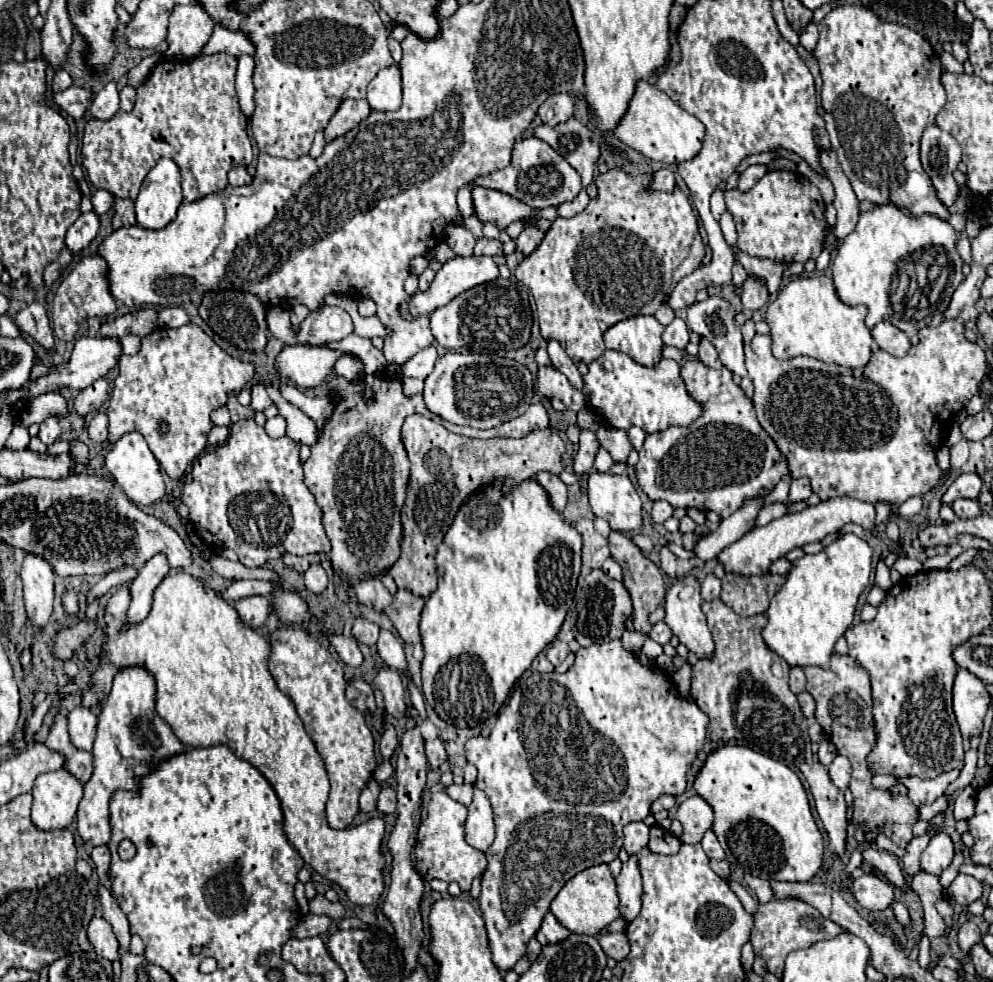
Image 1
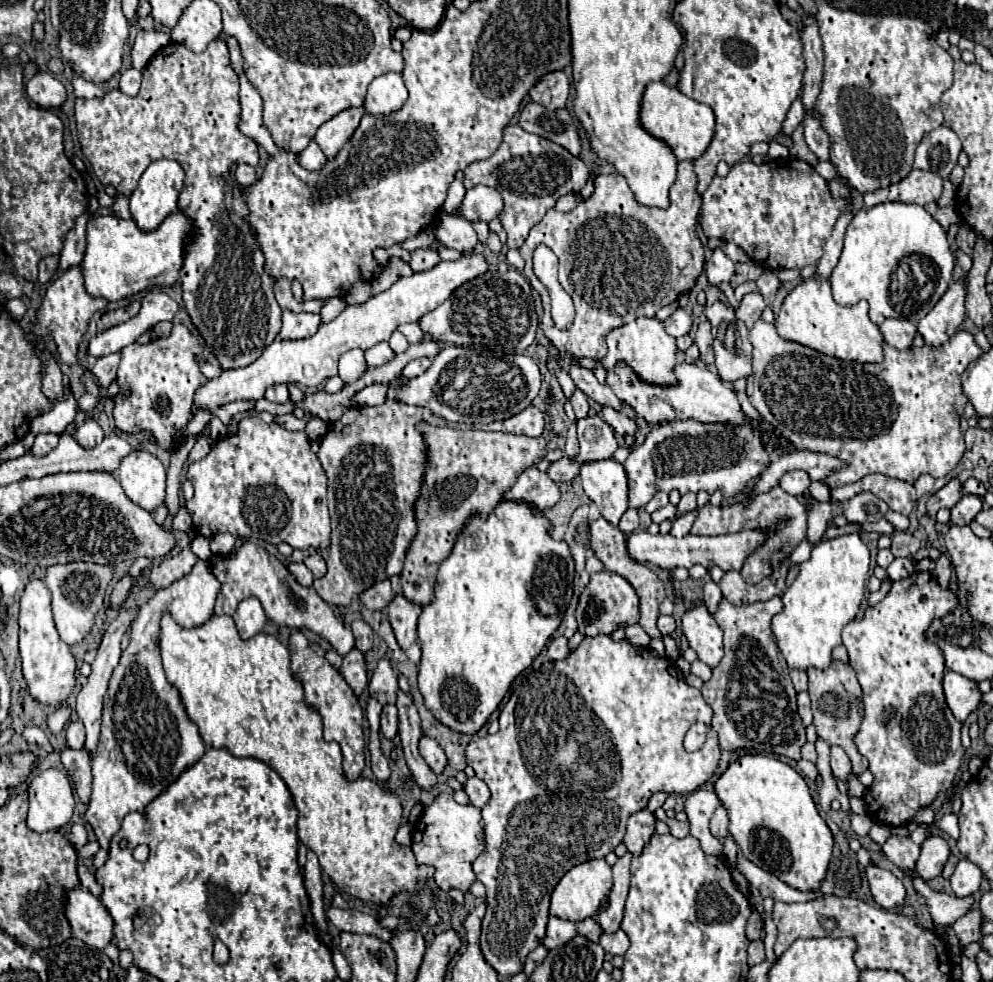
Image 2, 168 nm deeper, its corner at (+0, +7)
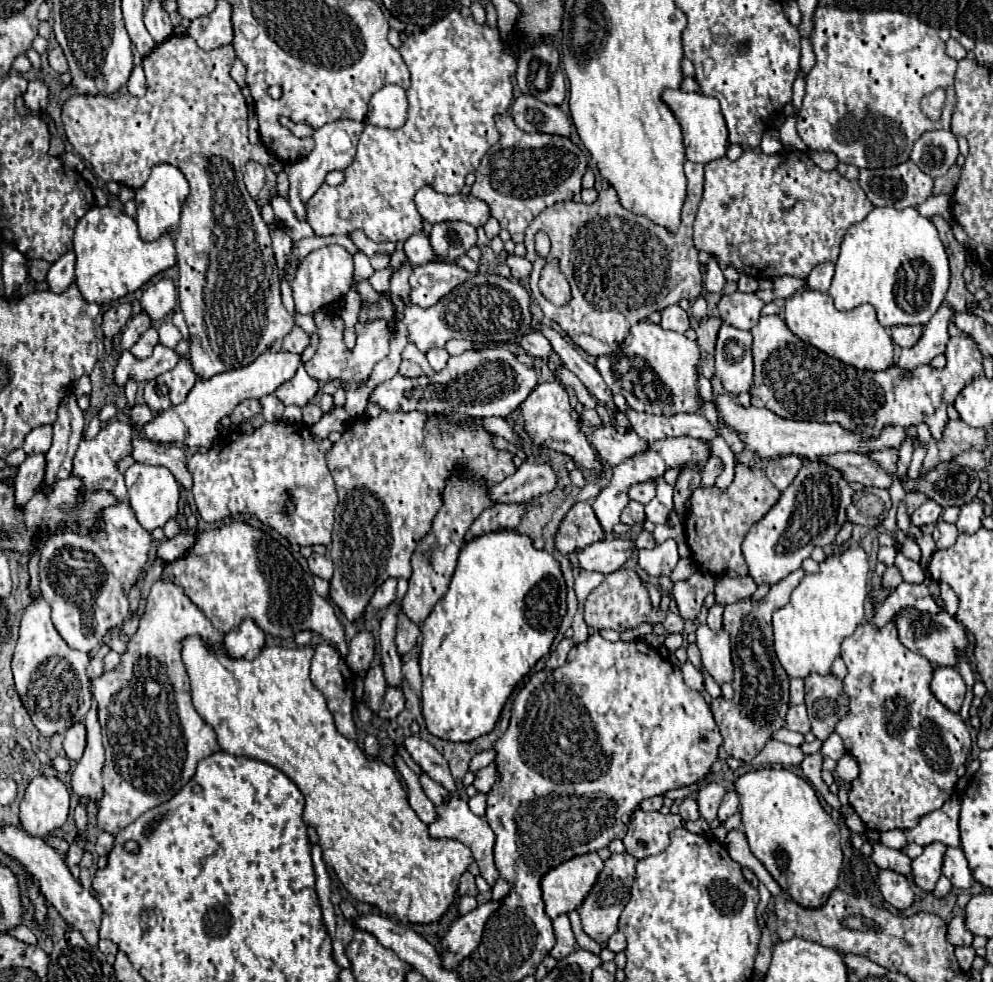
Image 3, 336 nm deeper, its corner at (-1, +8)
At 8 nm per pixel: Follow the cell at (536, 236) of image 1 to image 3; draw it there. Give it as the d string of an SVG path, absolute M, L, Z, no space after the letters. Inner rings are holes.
M497 116L495 126L501 134L499 142L487 150L477 168L471 194L487 202L491 216L499 220L501 228L509 230L513 242L523 242L525 228L547 206L561 200L571 200L581 192L581 178L587 170L587 156L571 138L557 134L527 134L513 124L511 116Z

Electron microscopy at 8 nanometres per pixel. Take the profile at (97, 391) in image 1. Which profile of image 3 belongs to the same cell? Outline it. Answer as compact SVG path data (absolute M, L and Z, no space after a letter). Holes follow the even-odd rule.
M139 312L137 316L133 316L131 318L131 322L125 326L125 330L123 330L123 334L121 334L121 352L123 350L129 350L135 342L137 342L137 338L147 330L151 326L151 318L149 318L149 314L145 314L145 312Z

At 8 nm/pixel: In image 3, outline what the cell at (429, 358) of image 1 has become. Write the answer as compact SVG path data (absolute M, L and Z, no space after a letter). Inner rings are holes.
M403 360L401 362L401 368L399 368L399 374L401 376L407 376L407 378L419 378L419 376L423 376L423 370L421 370L419 364L409 362L409 360Z

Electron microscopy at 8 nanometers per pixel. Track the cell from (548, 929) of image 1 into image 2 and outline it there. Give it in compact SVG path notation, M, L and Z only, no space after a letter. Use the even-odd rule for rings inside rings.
M554 915L548 917L548 927L546 927L546 935L542 939L542 945L546 949L554 949L564 945L566 941L570 941L576 935L576 925L564 919L558 919Z

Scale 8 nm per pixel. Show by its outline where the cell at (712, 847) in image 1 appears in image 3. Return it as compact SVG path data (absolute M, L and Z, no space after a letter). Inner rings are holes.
M735 790L733 792L727 792L725 798L723 798L723 804L719 806L719 820L725 822L737 810L739 810L739 794Z

